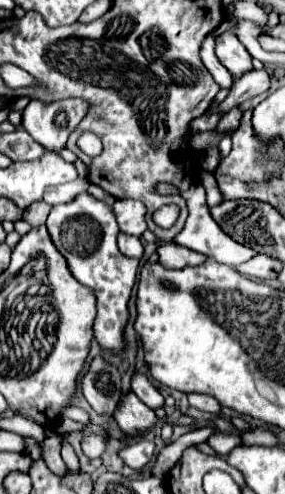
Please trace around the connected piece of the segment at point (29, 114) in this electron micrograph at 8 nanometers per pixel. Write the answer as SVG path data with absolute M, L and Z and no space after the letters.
M80 98L56 100L52 104L30 100L22 112L22 126L46 150L58 152L66 146L70 132L86 114L88 102Z

